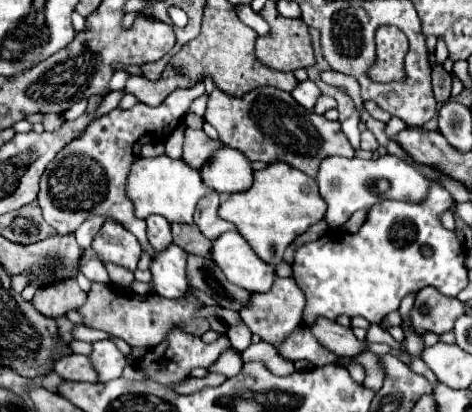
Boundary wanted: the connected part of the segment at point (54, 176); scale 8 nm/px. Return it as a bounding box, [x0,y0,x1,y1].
[38,83,204,259]

